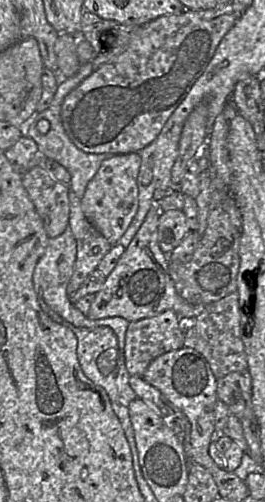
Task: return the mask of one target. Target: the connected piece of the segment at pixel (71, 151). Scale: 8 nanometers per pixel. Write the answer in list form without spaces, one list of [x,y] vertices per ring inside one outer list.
[[[87,61],[80,65],[79,70],[71,77],[61,78],[55,91],[51,105],[48,109],[36,113],[23,127],[24,136],[33,139],[38,147],[38,154],[44,159],[52,159],[62,165],[71,176],[69,189],[73,191],[76,196],[81,199],[83,196],[88,182],[96,174],[101,163],[109,156],[113,154],[92,154],[86,153],[78,149],[69,139],[64,131],[60,112],[61,105],[65,96],[76,88],[85,78],[87,78],[93,71],[94,67],[91,61]]]

